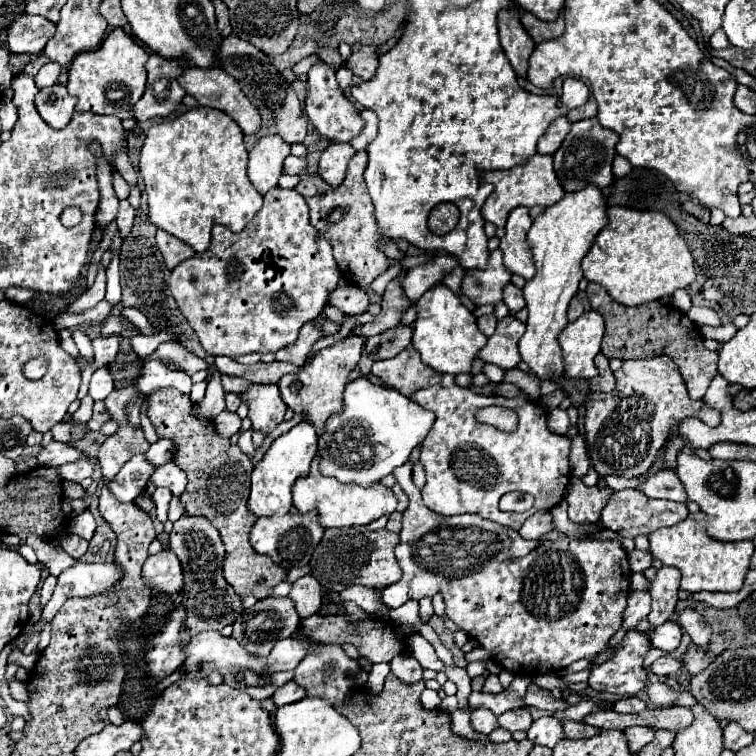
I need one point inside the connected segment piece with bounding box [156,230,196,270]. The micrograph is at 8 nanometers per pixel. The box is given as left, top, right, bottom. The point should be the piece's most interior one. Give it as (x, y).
(174, 251)

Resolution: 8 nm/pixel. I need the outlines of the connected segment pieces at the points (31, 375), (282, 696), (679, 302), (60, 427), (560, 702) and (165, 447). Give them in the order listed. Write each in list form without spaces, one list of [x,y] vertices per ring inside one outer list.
[[[30,358],[26,364],[24,364],[24,376],[28,380],[40,380],[48,370],[48,362],[46,358]]]
[[[288,682],[286,686],[282,686],[282,688],[278,688],[276,692],[274,692],[274,702],[276,702],[276,706],[280,708],[280,706],[284,706],[284,704],[292,704],[292,702],[298,702],[298,700],[302,700],[306,696],[306,690],[302,688],[302,686],[298,686],[296,682]]]
[[[678,289],[672,294],[672,306],[687,312],[692,307],[689,294],[684,289]]]
[[[60,422],[60,424],[56,424],[50,432],[52,432],[54,440],[58,440],[58,442],[70,442],[70,432],[72,432],[72,426],[70,426],[68,422]]]
[[[534,682],[528,686],[524,706],[534,706],[538,710],[548,710],[548,712],[570,708],[570,704],[564,698],[554,698],[550,690],[542,690]]]
[[[160,438],[156,444],[150,446],[146,456],[150,456],[150,462],[156,462],[156,466],[160,466],[174,458],[174,450],[176,450],[176,446],[174,446],[172,438]]]

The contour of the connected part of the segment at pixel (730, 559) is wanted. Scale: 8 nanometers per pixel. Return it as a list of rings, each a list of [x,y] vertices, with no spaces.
[[[696,512],[672,528],[662,528],[650,534],[650,552],[666,566],[676,566],[682,572],[680,588],[686,592],[738,592],[744,584],[750,556],[754,552],[752,540],[742,542],[718,542],[704,532],[706,514]]]

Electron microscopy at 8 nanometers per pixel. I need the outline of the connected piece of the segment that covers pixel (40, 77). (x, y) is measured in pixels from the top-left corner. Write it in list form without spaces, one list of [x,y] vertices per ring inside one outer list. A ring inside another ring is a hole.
[[[48,62],[48,64],[42,66],[40,72],[36,74],[36,86],[38,86],[38,88],[46,88],[46,86],[56,84],[58,74],[60,74],[60,64],[58,64],[58,62]]]

